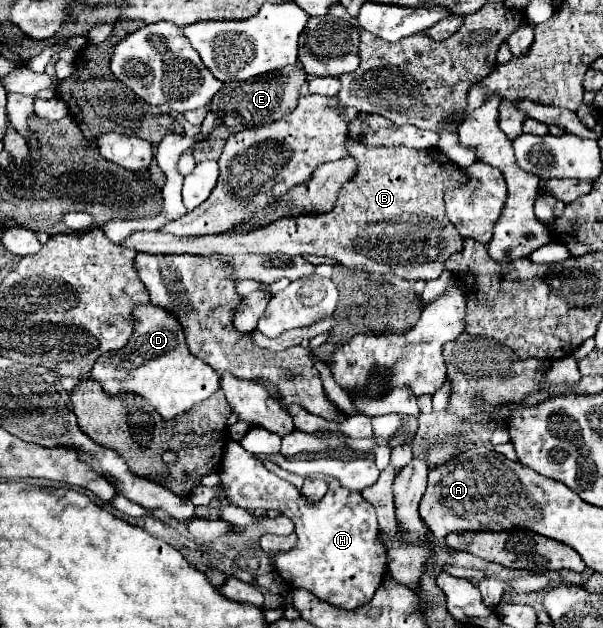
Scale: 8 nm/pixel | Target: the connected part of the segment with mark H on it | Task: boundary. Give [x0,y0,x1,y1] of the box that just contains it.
[191,439,387,609]

